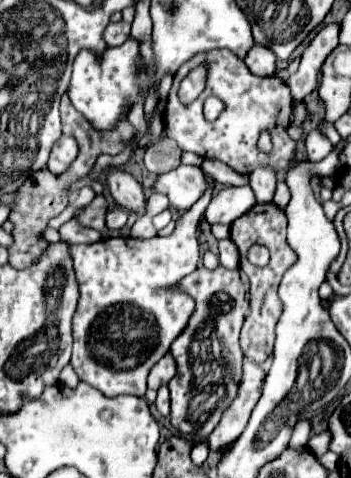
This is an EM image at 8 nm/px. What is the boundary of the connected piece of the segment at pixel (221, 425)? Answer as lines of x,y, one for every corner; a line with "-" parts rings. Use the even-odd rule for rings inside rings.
245,359
239,391
235,399
231,401
231,405
225,409
213,433
207,437
207,445
211,451
221,451
223,447
231,445
241,435
241,429
245,429
251,417
251,411
261,397
263,379
265,379
265,373
259,365

